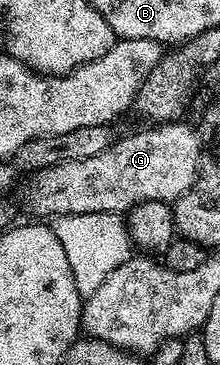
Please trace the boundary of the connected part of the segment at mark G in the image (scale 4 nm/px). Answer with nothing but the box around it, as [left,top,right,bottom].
[24,122,200,218]

